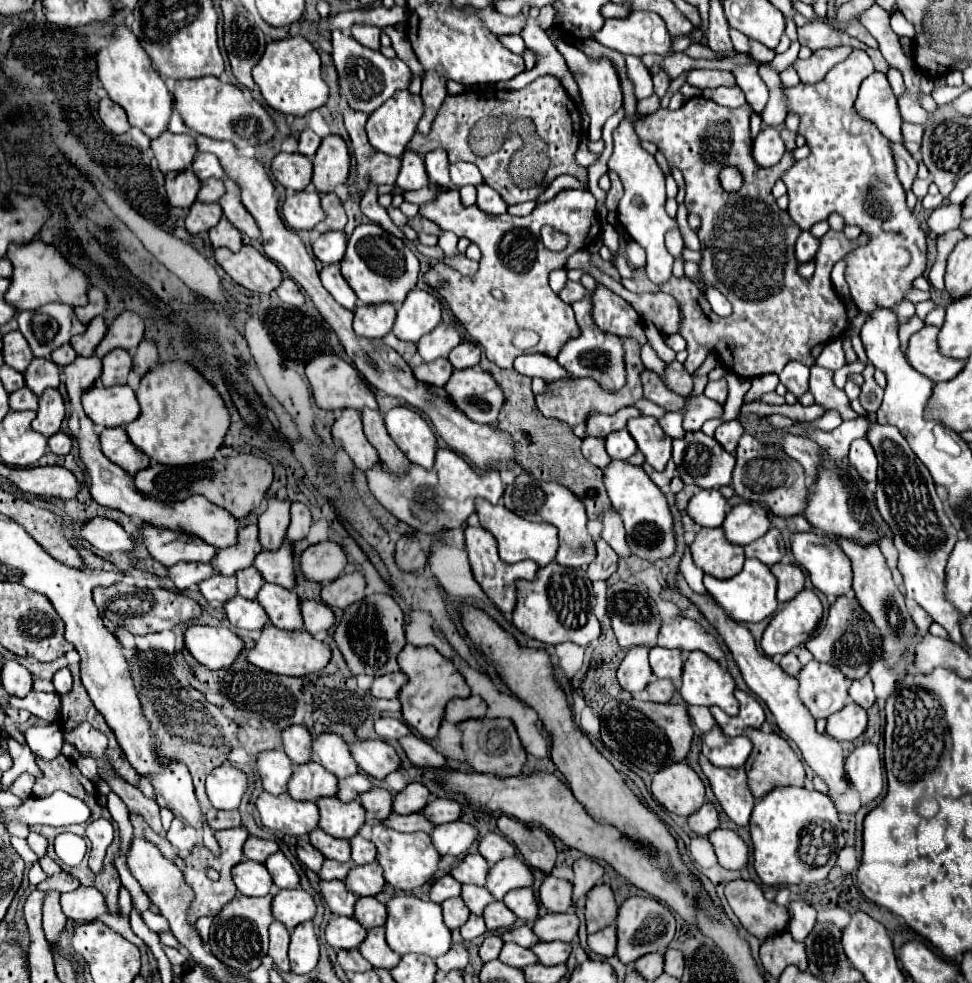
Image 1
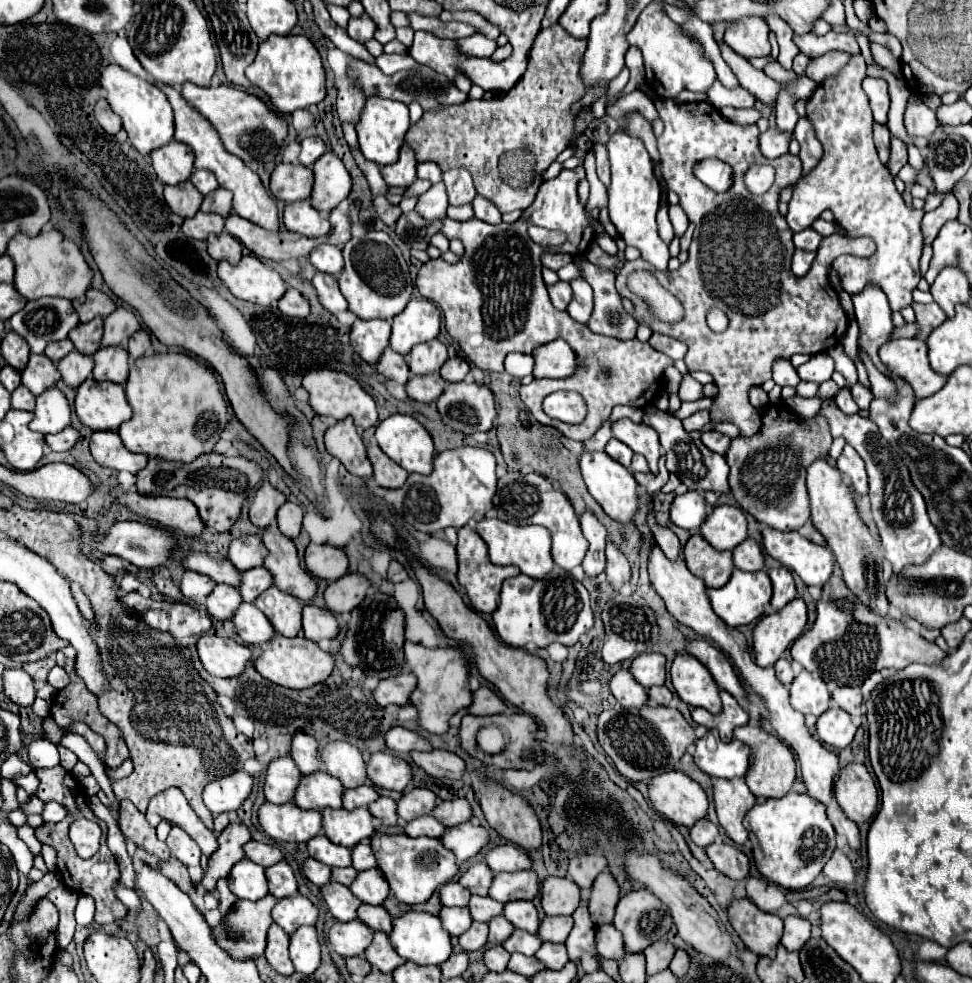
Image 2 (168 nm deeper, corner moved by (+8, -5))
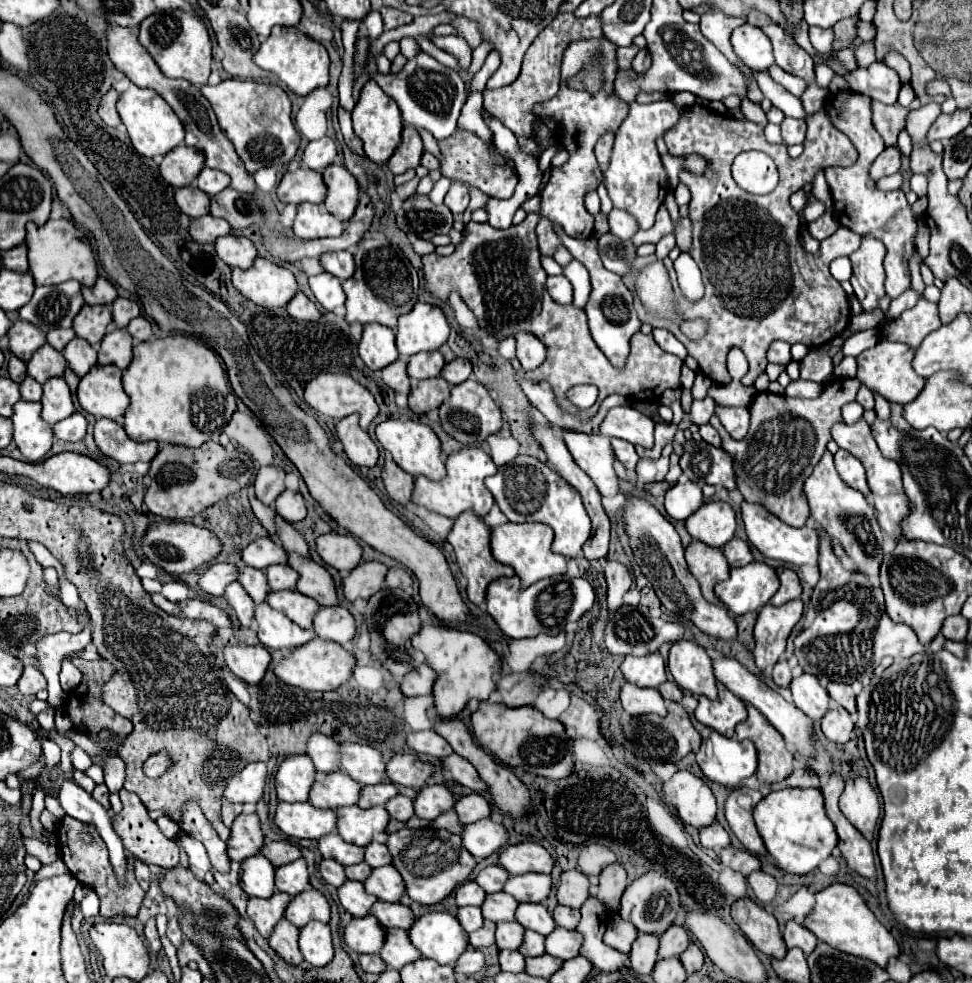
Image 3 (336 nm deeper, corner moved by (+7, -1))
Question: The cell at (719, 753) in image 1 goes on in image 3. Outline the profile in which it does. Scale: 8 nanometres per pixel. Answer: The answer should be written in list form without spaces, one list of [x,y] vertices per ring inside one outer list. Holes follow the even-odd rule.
[[[711,733],[711,753],[705,753],[705,747],[697,751],[697,765],[709,781],[715,781],[725,787],[739,787],[757,771],[757,749],[751,741],[739,741]]]

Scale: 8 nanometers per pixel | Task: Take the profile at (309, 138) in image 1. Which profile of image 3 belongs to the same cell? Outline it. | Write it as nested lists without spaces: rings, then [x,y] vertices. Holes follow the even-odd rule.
[[[323,137],[323,139],[317,139],[317,141],[311,141],[307,147],[305,147],[305,153],[303,153],[303,163],[313,169],[313,171],[325,171],[329,165],[335,163],[335,157],[337,157],[337,147],[333,143],[333,139],[329,137]]]

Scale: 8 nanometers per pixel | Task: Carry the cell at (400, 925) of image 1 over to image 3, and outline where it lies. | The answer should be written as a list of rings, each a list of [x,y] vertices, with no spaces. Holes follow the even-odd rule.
[[[445,911],[419,917],[409,929],[409,939],[423,957],[439,965],[453,965],[469,945],[457,917]]]

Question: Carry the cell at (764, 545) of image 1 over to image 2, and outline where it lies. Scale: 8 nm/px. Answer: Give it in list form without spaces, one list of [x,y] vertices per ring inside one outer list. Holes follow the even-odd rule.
[[[754,539],[742,541],[734,551],[734,565],[742,571],[760,571],[764,569],[764,553]]]

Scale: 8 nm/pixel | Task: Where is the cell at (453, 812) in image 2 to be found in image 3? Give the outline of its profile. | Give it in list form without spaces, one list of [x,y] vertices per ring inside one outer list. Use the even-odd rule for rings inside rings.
[[[471,793],[471,795],[461,797],[455,803],[455,813],[459,815],[461,823],[469,825],[469,823],[475,823],[479,819],[489,817],[491,815],[491,803],[489,803],[489,799],[485,795]]]

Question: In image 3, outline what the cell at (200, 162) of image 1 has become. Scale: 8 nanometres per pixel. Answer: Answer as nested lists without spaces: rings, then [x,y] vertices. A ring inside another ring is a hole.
[[[205,167],[199,173],[199,177],[197,177],[197,187],[201,191],[205,191],[207,195],[211,195],[211,197],[217,195],[217,193],[221,193],[229,185],[231,185],[231,177],[227,173],[223,173],[223,171],[217,171],[217,169]]]

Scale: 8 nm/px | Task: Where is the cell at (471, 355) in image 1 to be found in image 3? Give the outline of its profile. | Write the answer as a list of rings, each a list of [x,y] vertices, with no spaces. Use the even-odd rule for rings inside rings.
[[[453,359],[451,363],[447,363],[441,371],[441,377],[449,383],[449,385],[459,385],[463,381],[467,381],[471,377],[471,363],[467,359]]]

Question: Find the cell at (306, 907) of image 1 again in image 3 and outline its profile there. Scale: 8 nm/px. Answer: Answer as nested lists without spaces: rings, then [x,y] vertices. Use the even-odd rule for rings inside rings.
[[[309,887],[307,891],[303,891],[291,899],[291,903],[285,911],[285,919],[289,919],[299,929],[305,927],[313,919],[327,923],[331,919],[331,905],[321,891]]]

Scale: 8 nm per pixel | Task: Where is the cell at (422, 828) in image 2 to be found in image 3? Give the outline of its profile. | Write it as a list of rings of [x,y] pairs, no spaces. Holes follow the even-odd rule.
[[[449,811],[449,813],[439,815],[439,819],[435,819],[431,825],[437,827],[437,829],[447,829],[451,833],[461,833],[463,827],[465,827],[463,823],[459,823],[459,817],[457,817],[455,811]]]

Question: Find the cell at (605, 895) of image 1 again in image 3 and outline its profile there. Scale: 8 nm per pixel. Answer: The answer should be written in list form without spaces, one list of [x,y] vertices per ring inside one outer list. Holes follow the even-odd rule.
[[[611,863],[601,871],[599,877],[599,893],[597,899],[605,903],[605,907],[613,913],[619,911],[619,899],[627,887],[627,873],[619,863]]]

